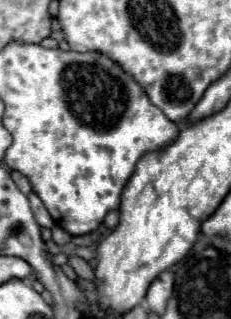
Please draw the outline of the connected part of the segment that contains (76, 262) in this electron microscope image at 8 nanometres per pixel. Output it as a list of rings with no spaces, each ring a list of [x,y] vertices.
[[[71,256],[69,258],[69,266],[77,272],[77,276],[81,278],[87,278],[87,280],[93,280],[93,268],[79,256]]]

